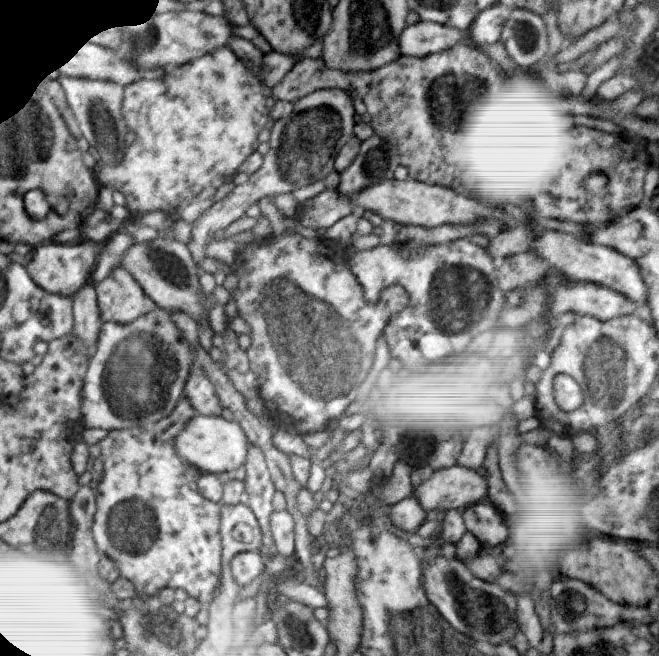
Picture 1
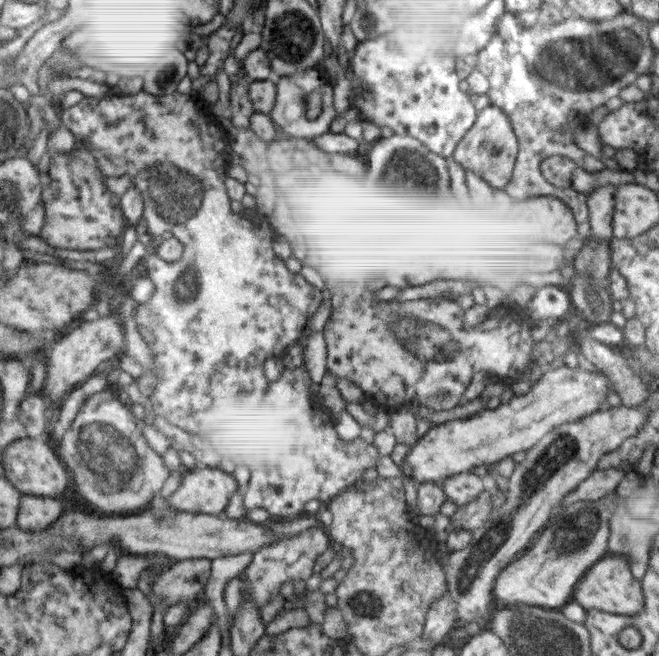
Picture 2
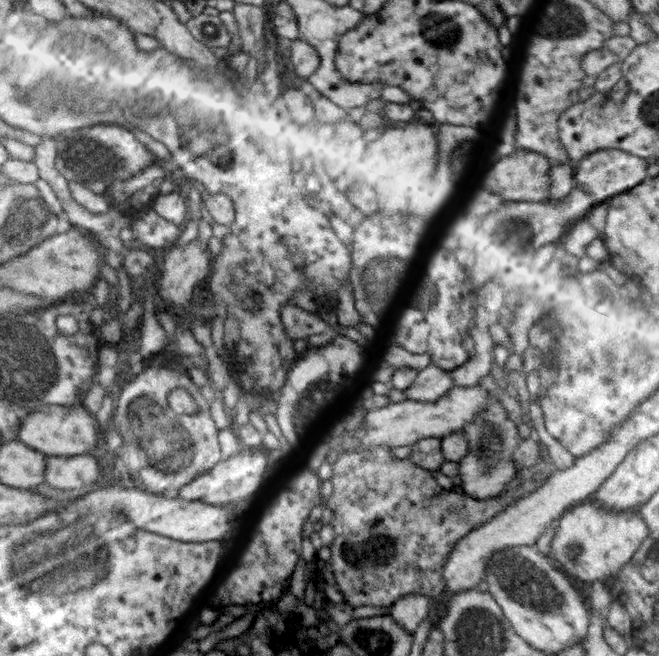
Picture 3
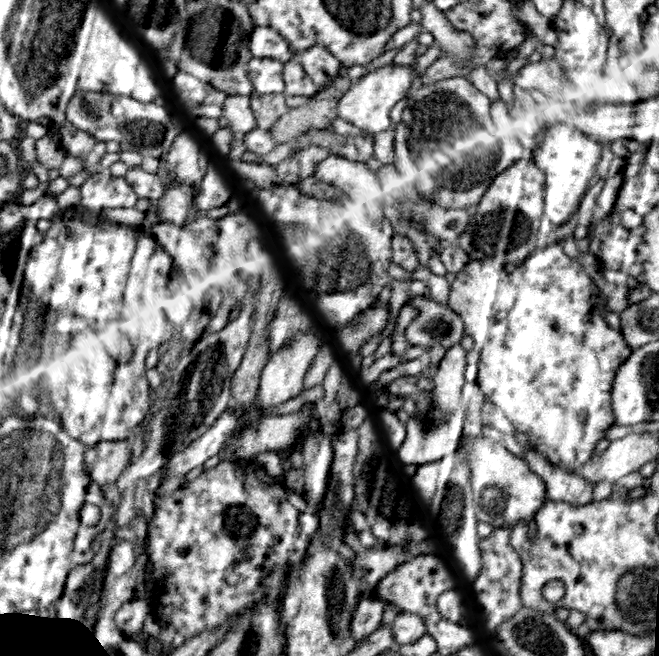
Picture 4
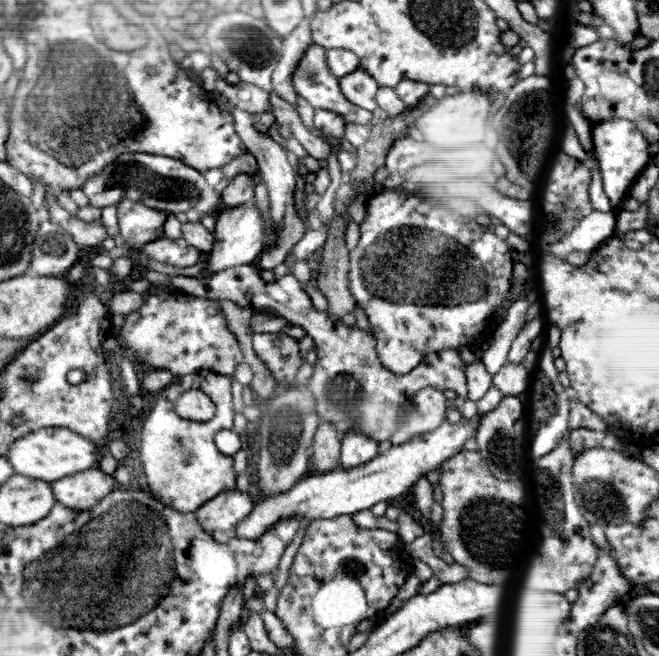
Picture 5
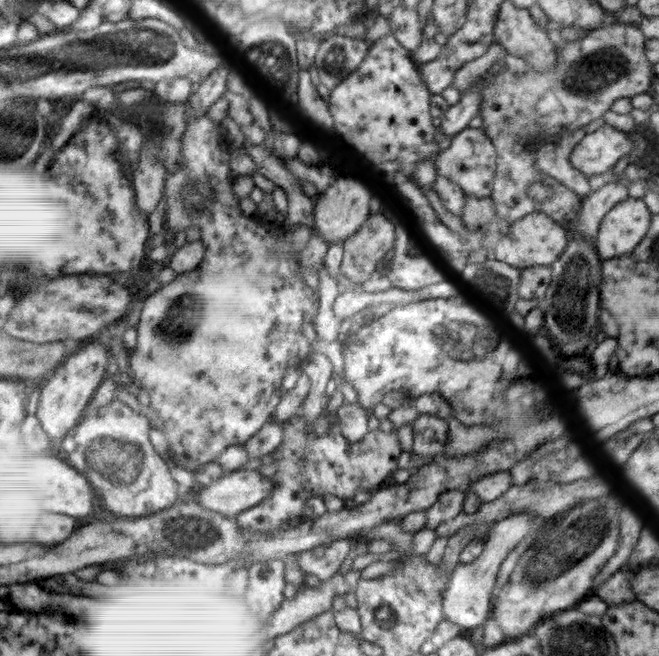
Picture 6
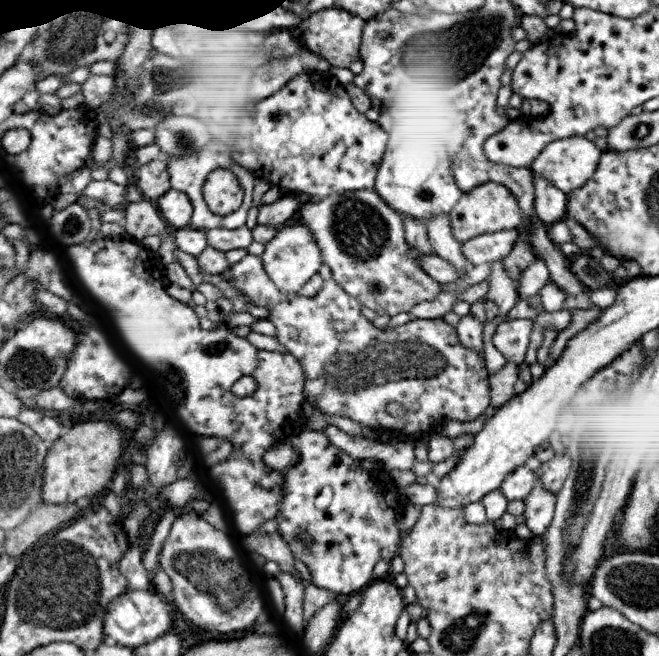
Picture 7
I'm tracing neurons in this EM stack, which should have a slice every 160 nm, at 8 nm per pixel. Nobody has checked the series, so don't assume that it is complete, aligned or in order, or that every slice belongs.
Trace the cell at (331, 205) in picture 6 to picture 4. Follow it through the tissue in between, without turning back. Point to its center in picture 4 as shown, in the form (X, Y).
(367, 104)

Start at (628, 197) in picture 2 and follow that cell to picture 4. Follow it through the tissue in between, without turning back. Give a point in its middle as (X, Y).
(569, 158)

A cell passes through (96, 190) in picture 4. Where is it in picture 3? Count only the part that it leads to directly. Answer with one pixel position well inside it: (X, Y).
(151, 230)

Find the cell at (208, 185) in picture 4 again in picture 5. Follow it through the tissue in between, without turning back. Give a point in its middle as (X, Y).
(277, 174)

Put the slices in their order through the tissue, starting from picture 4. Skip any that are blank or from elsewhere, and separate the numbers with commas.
4, 5, 1, 3, 7, 2, 6

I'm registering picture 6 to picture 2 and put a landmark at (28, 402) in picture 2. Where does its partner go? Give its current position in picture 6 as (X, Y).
(37, 415)

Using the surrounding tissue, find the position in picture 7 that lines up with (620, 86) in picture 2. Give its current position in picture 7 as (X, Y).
(513, 48)

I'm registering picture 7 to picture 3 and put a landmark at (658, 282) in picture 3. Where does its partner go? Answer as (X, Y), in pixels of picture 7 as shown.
(645, 250)

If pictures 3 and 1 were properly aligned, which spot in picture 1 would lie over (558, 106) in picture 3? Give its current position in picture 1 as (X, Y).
(53, 350)

